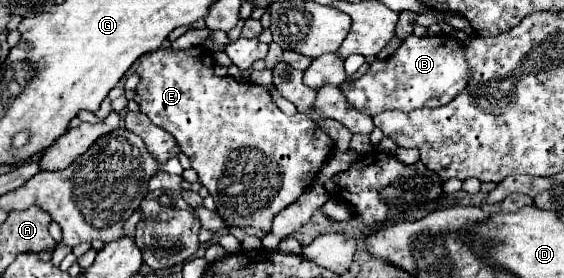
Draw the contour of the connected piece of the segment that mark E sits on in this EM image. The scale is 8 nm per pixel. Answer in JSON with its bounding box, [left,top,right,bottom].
[136,46,334,232]

